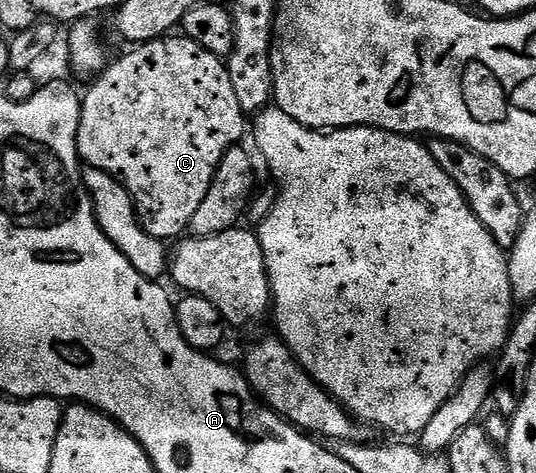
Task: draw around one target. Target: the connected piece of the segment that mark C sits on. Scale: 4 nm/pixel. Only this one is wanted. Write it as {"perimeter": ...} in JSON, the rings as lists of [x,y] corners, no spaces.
{"perimeter":[[[167,34],[161,40],[150,40],[146,44],[140,44],[129,49],[127,56],[122,56],[118,61],[107,63],[105,70],[93,81],[94,84],[81,97],[82,113],[80,114],[80,126],[78,127],[78,154],[83,165],[98,167],[114,176],[128,190],[128,194],[134,200],[138,221],[144,231],[150,236],[163,242],[170,242],[173,236],[181,237],[182,231],[189,229],[196,217],[200,204],[204,202],[212,186],[217,167],[230,148],[241,145],[242,135],[248,132],[248,116],[243,112],[240,101],[236,99],[236,90],[232,90],[232,78],[230,69],[224,63],[223,57],[204,50],[204,46],[196,46],[196,42],[187,40],[181,34]]]}

